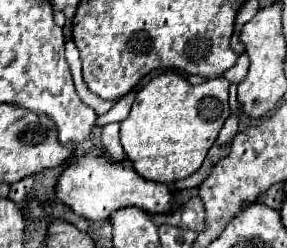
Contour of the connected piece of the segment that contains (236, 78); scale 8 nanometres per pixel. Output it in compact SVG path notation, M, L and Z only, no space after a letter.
M243 52L243 54L237 58L235 66L231 66L227 72L224 72L223 77L227 78L229 82L239 84L239 82L247 76L247 70L249 70L249 58L247 58L247 54Z

